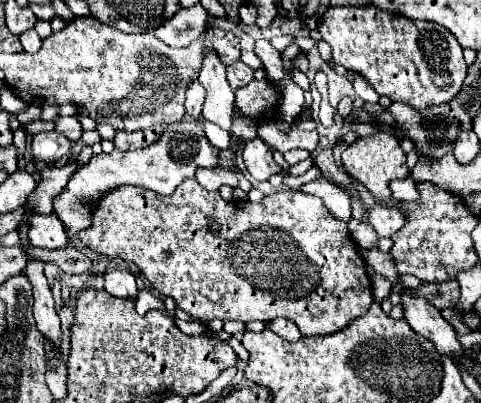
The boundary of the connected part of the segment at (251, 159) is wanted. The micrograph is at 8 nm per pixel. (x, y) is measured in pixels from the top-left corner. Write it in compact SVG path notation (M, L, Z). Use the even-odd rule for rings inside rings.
M258 137L246 143L242 157L244 157L244 165L248 173L256 181L268 181L272 175L282 173L282 167L276 165L272 159L272 149L264 145Z

